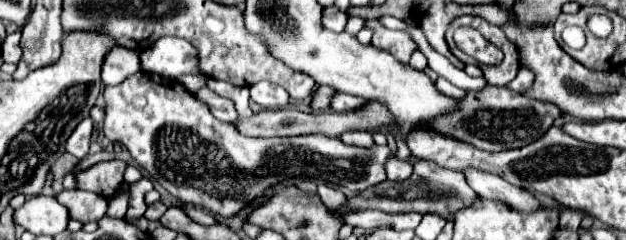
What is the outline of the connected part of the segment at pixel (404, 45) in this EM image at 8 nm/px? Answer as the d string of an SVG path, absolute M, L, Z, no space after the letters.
M367 21L367 27L375 29L375 35L373 35L373 45L375 47L383 47L397 61L409 63L411 51L417 49L417 43L411 39L411 35L407 31L391 31L377 21Z

